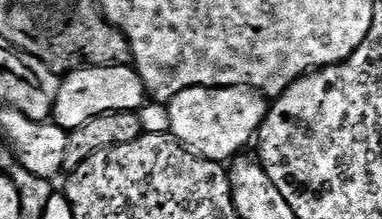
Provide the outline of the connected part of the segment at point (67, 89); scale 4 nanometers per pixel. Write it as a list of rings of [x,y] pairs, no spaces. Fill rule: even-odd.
[[[115,65],[114,67],[90,67],[73,73],[63,74],[60,90],[52,108],[55,124],[69,131],[90,123],[98,115],[114,111],[135,113],[146,104],[144,84],[132,65]]]

